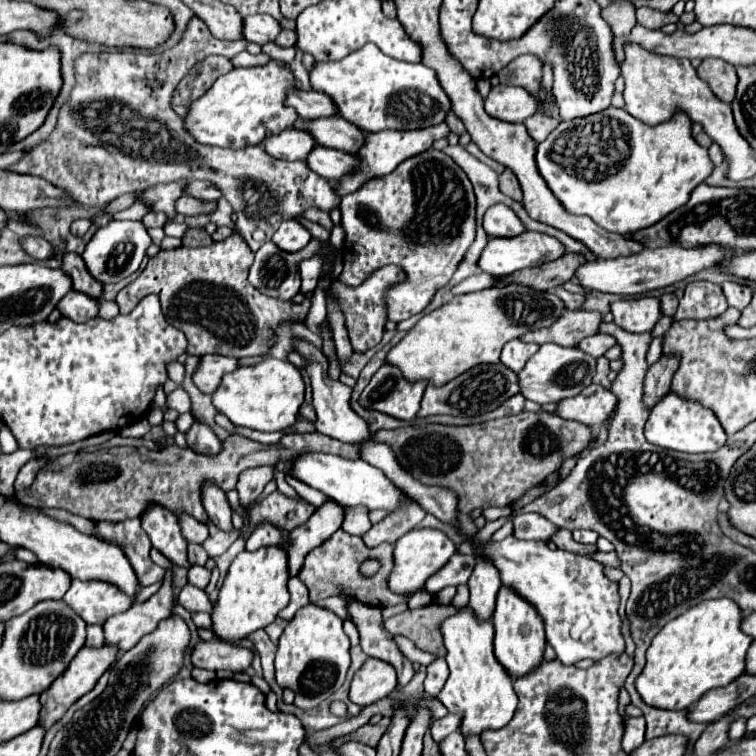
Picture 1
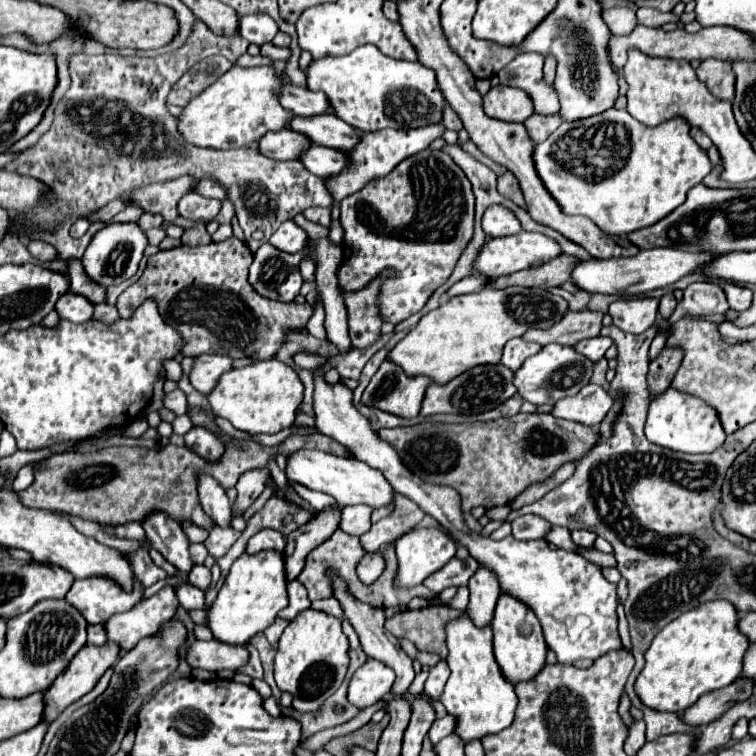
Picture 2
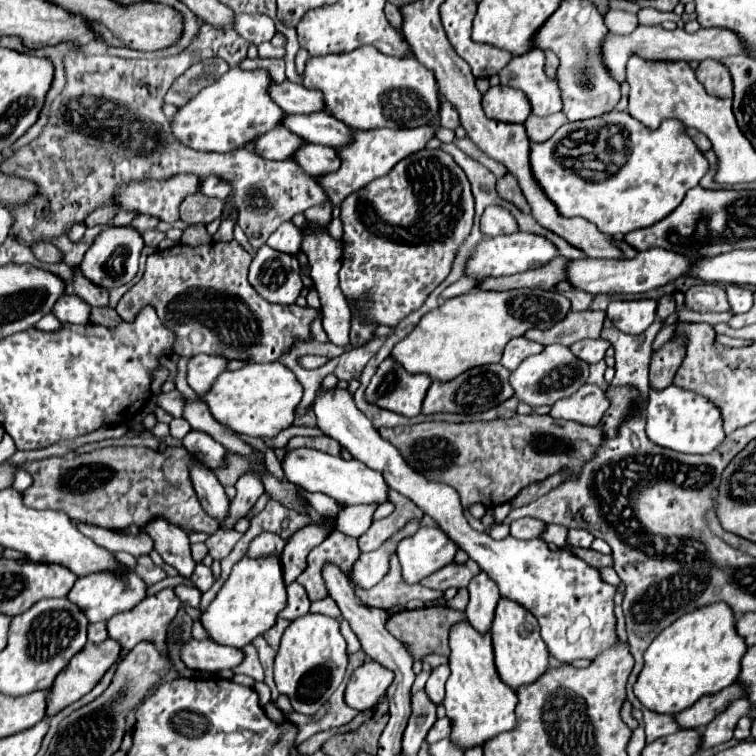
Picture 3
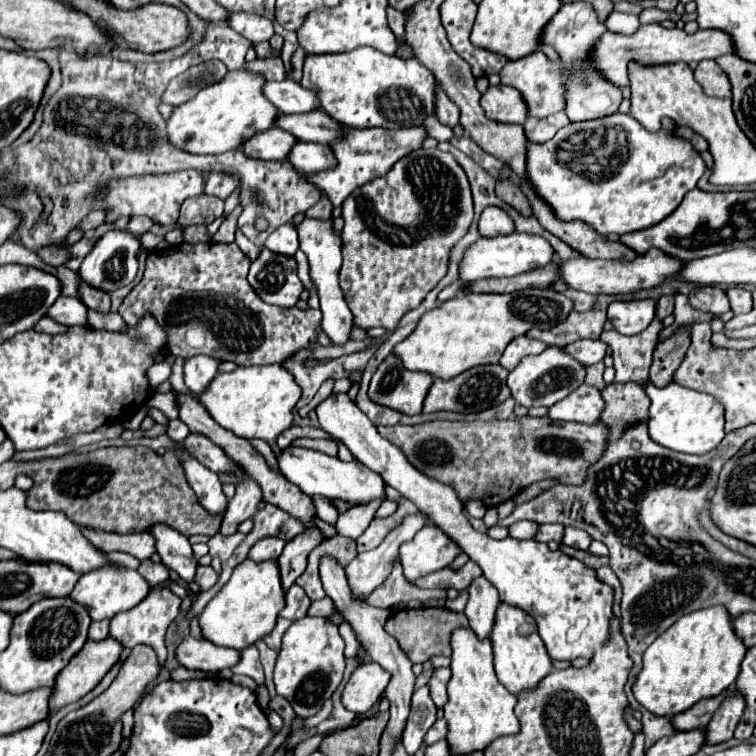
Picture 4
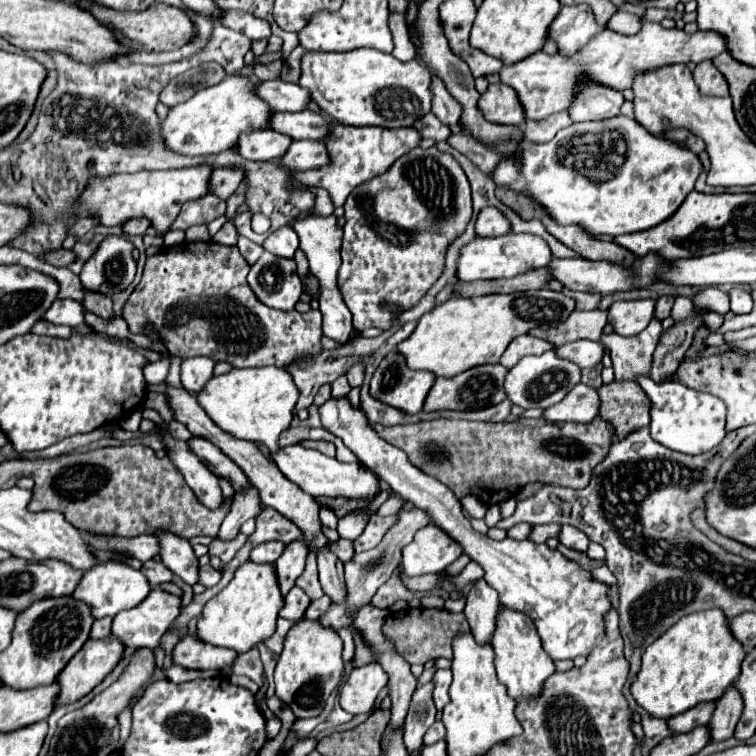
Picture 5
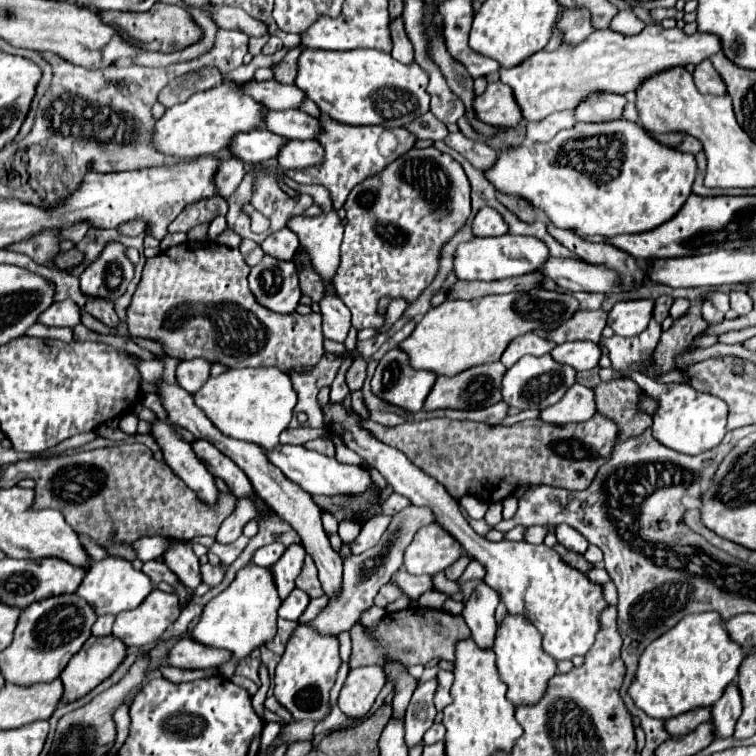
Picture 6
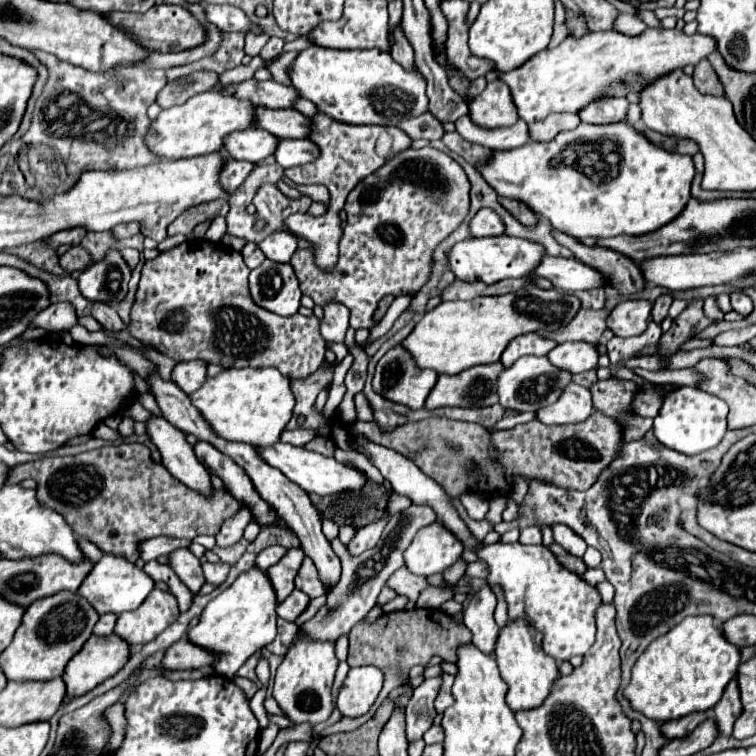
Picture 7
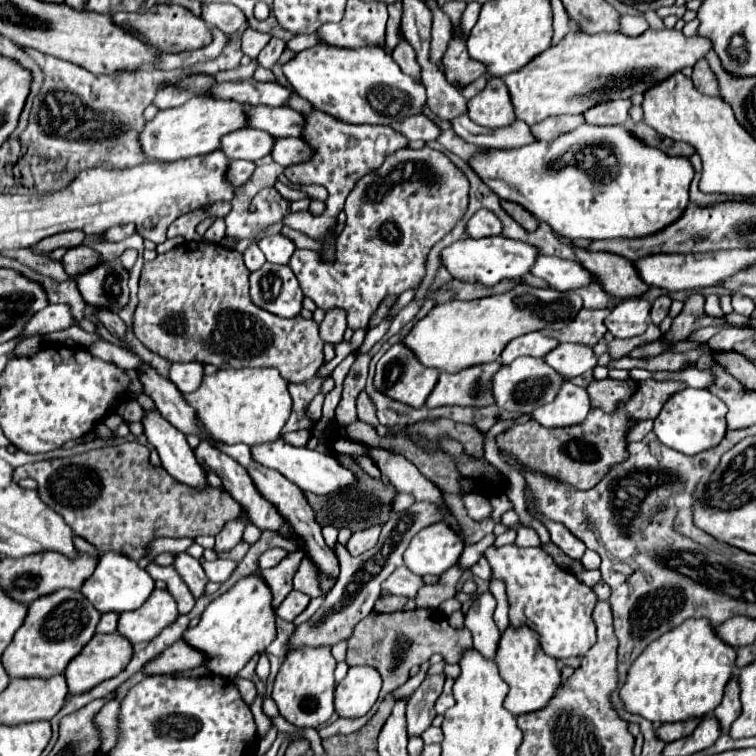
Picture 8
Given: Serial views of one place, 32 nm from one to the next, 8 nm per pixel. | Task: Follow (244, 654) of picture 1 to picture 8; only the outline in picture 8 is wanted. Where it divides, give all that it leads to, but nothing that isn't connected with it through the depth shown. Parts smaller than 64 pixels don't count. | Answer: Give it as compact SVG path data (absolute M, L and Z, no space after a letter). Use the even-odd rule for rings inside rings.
M178 640L172 646L168 646L158 658L150 660L142 672L148 676L158 676L158 674L174 674L174 672L186 672L192 668L198 668L204 664L204 658L200 652L194 652L186 642Z

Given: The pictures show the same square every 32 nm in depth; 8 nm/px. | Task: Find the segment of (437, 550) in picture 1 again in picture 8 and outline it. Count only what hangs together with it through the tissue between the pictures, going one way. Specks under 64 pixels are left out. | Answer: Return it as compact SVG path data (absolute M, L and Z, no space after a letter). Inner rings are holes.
M436 522L414 536L404 552L404 564L418 576L438 576L458 562L462 550L462 536L446 522Z

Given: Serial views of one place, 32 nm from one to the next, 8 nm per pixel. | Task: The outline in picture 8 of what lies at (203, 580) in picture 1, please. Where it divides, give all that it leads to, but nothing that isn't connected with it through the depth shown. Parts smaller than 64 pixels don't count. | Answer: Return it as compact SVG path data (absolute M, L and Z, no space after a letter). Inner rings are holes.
M218 558L214 562L202 562L202 568L212 582L226 582L230 578L230 574L236 570L236 566L238 566L238 562L224 560L224 558Z

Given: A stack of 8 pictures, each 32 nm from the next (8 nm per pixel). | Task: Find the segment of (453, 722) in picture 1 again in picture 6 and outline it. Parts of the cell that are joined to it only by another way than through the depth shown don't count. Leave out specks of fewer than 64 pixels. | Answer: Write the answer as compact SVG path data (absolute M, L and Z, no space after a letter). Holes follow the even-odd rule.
M434 724L426 734L424 734L424 742L426 744L436 744L444 740L444 726L442 724Z

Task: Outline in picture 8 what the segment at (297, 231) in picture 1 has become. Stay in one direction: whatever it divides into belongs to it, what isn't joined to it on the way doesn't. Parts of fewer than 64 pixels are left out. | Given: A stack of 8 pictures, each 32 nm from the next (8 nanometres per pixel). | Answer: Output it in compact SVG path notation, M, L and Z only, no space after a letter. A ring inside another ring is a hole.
M282 234L276 236L268 236L264 240L258 242L258 248L264 252L266 260L272 264L288 264L292 252L296 250L296 246L292 244L292 240L288 240Z

